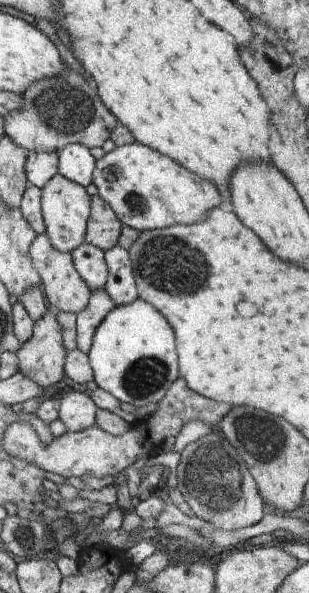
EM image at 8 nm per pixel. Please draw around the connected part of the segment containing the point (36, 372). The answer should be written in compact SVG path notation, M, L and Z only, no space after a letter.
M50 308L34 321L31 338L17 351L19 371L35 384L55 386L65 374L67 348L57 322L57 310Z

